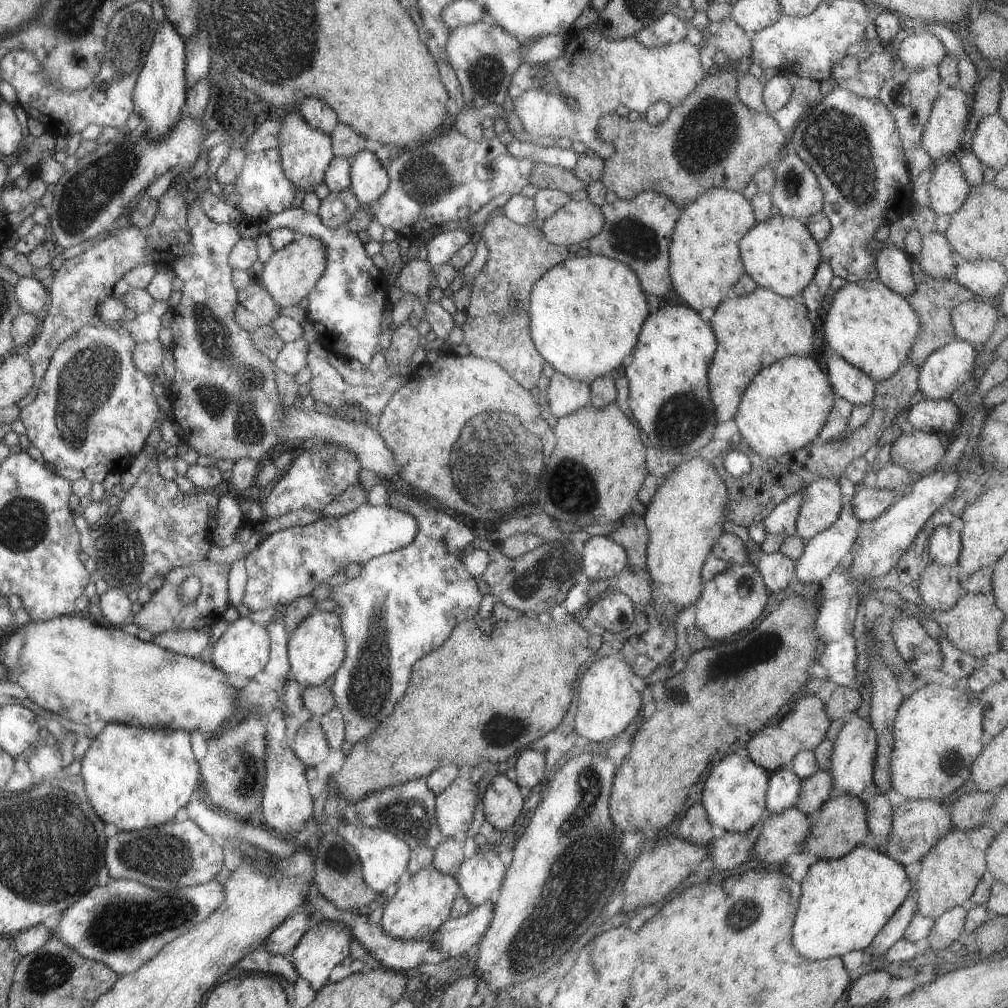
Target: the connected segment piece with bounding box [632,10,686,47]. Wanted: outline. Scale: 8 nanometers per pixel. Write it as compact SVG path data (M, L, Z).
M669 10L632 36L645 47L661 47L685 39L685 23Z

